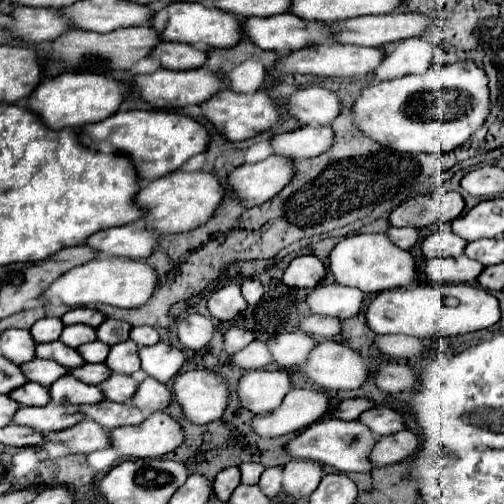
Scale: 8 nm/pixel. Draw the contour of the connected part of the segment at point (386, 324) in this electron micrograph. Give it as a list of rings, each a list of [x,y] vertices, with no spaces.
[[[418,284],[414,288],[386,290],[378,294],[368,310],[368,326],[376,334],[408,334],[416,338],[458,336],[494,326],[500,320],[498,300],[476,284]]]

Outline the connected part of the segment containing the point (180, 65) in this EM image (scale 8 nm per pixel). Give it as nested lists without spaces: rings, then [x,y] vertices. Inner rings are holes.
[[[160,42],[152,54],[158,56],[158,60],[162,56],[160,64],[166,70],[192,70],[204,66],[208,60],[208,52],[182,42]]]

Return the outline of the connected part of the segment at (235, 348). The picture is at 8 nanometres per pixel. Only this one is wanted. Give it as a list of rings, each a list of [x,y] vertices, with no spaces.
[[[230,328],[230,330],[224,334],[224,344],[226,344],[226,352],[228,352],[228,354],[240,352],[240,350],[246,348],[252,340],[256,340],[254,332],[242,330],[242,328]]]

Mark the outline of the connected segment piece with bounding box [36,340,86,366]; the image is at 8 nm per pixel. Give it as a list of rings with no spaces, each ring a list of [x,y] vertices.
[[[56,340],[56,342],[48,342],[48,344],[38,344],[36,346],[36,356],[38,358],[50,358],[50,360],[56,360],[56,362],[60,362],[60,364],[86,364],[84,360],[82,360],[82,356],[74,350],[74,348],[70,348],[70,346],[66,346],[64,342],[60,342],[60,340]]]

